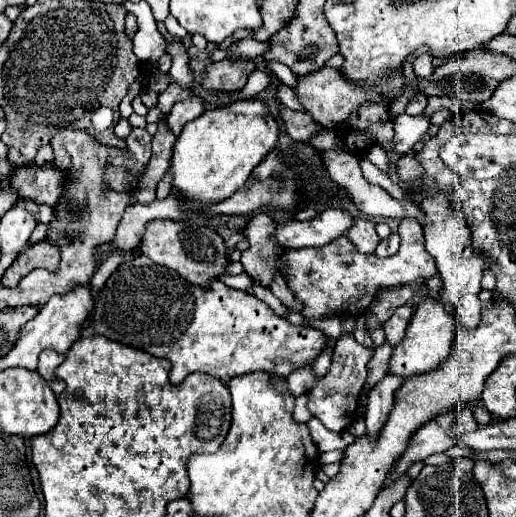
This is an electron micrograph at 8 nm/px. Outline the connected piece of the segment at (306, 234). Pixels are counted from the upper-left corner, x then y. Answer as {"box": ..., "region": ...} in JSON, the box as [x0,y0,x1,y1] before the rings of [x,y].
{"box":[275,209,355,247],"region":[[[325,209],[317,219],[313,221],[289,221],[285,225],[277,225],[275,239],[283,247],[315,247],[315,245],[327,245],[333,239],[341,237],[345,231],[349,231],[355,223],[355,217],[345,209]]]}

